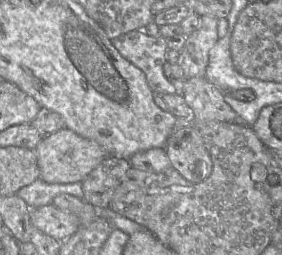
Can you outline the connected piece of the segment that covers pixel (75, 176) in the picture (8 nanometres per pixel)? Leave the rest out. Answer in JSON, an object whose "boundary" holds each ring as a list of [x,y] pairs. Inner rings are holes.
{"boundary":[[[64,127],[43,137],[35,148],[40,179],[49,184],[69,184],[82,182],[104,159],[108,153],[95,141],[84,138]]]}

